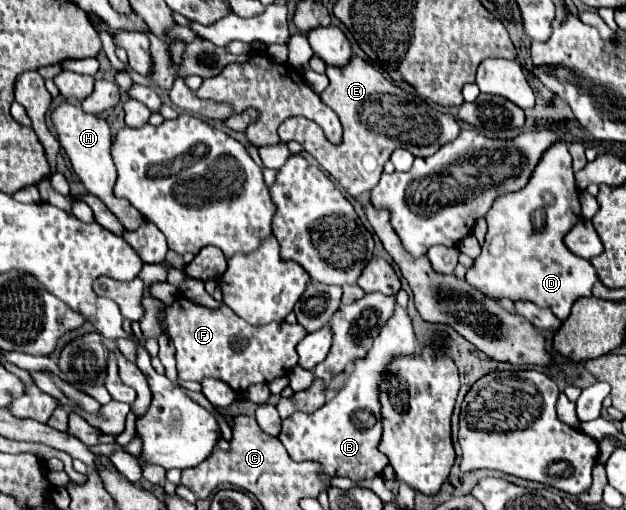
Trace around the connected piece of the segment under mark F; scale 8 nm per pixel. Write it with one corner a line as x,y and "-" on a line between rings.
176,299
166,307
166,335
176,347
180,379
198,381
202,377
214,377
242,393
254,383
270,383
294,369
298,359
298,355
294,355
294,345
298,345
308,331
298,323
290,325
286,321
254,327
238,319
226,305
206,309
188,299

